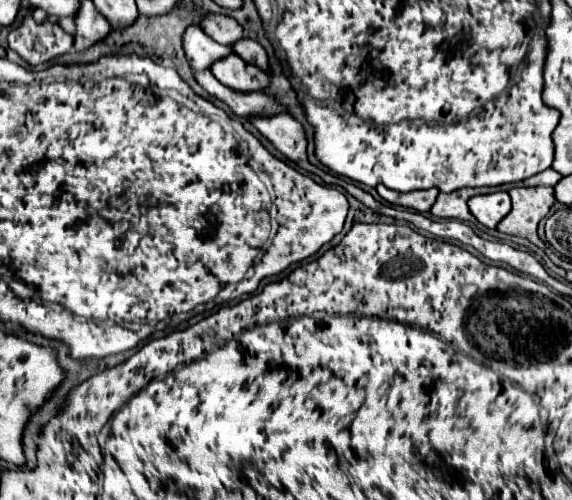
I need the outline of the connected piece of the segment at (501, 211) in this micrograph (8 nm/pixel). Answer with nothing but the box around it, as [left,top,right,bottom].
[468,191,510,229]

